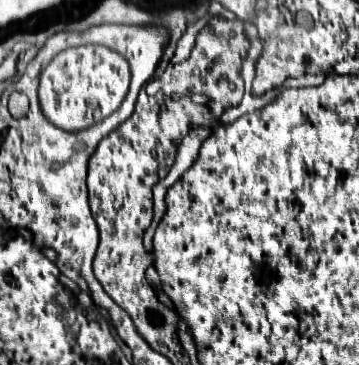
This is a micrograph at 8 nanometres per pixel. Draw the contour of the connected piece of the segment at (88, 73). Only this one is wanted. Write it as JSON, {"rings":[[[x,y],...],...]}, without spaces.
{"rings":[[[84,44],[66,48],[64,52],[56,54],[52,62],[44,68],[40,76],[40,106],[46,118],[62,130],[84,130],[106,116],[110,116],[122,104],[130,84],[130,64],[122,54],[98,46],[98,44]]]}

